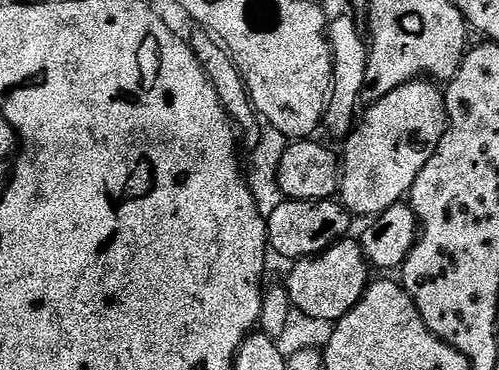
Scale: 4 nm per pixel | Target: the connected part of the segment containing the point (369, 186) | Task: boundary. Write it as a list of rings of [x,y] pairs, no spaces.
[[[424,78],[398,86],[386,98],[367,105],[368,113],[363,113],[348,133],[343,141],[338,200],[353,217],[375,218],[411,193],[418,174],[422,174],[448,129],[444,92],[435,87],[439,88]]]

